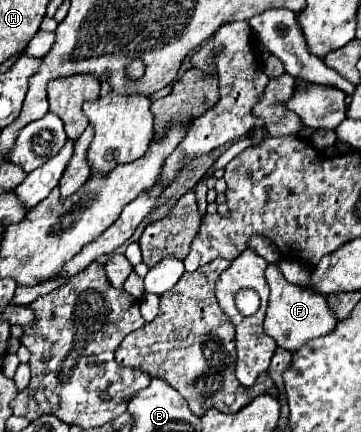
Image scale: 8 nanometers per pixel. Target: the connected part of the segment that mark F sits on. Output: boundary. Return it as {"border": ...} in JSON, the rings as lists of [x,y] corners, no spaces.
{"border":[[[267,264],[265,278],[271,288],[271,294],[269,294],[269,306],[267,306],[267,316],[265,316],[263,328],[277,342],[279,348],[295,352],[301,346],[305,346],[309,340],[331,334],[335,330],[339,320],[333,314],[333,310],[329,310],[329,304],[321,294],[315,294],[311,290],[285,282],[281,270],[277,270],[277,264]]]}

